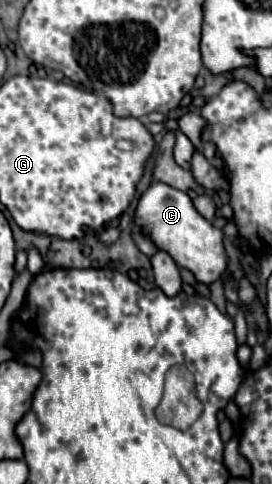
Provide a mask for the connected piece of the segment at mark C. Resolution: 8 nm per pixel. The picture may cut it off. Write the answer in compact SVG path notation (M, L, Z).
M159 181L153 183L139 199L137 225L161 251L167 251L179 267L189 269L199 283L211 285L227 271L229 259L223 247L223 231L195 211L187 193Z

